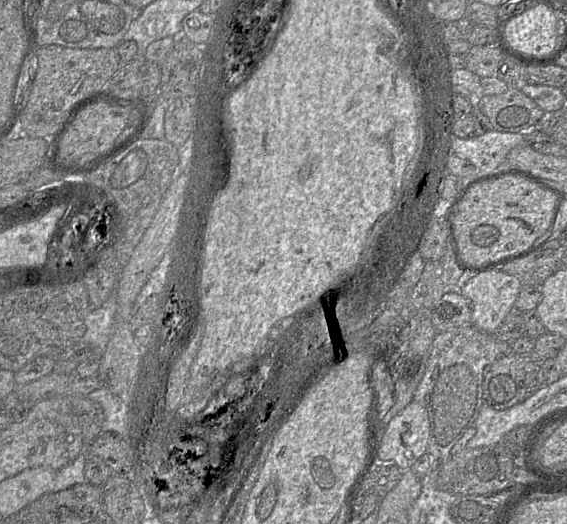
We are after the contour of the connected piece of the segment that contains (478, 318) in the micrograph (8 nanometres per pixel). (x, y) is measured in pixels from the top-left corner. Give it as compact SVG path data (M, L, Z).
M488 271L469 279L464 277L459 292L472 302L471 325L486 333L495 333L515 306L522 288L522 283L515 276L505 271Z

